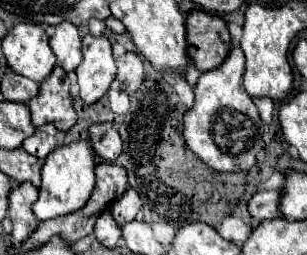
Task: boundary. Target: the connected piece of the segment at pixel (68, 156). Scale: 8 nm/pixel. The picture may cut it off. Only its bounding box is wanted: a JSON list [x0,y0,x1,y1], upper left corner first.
[33,141,95,221]

